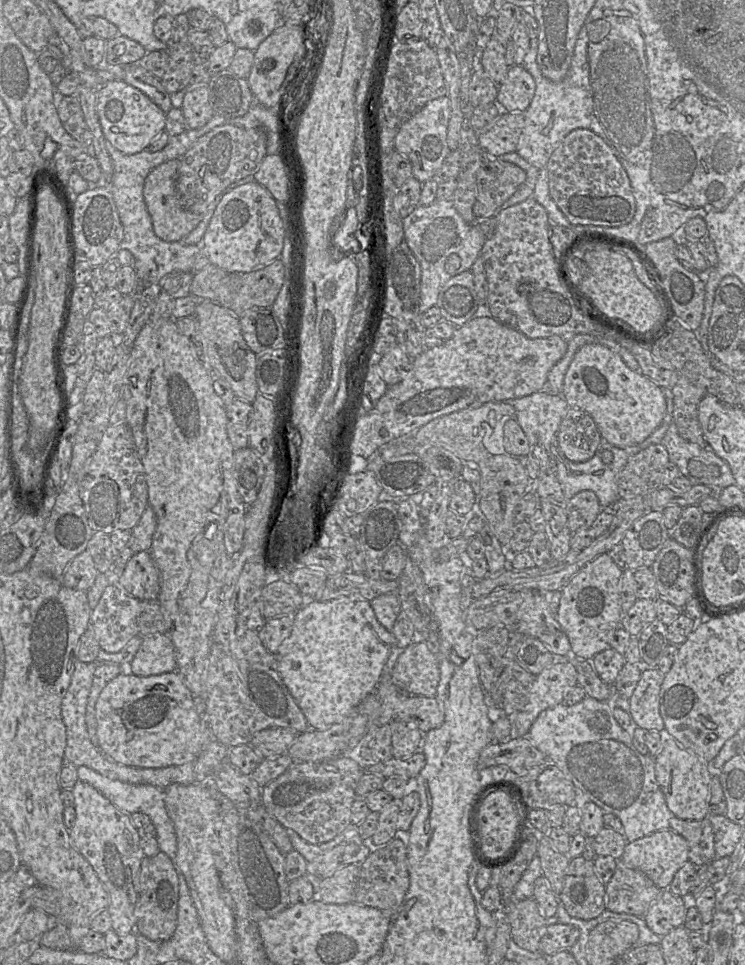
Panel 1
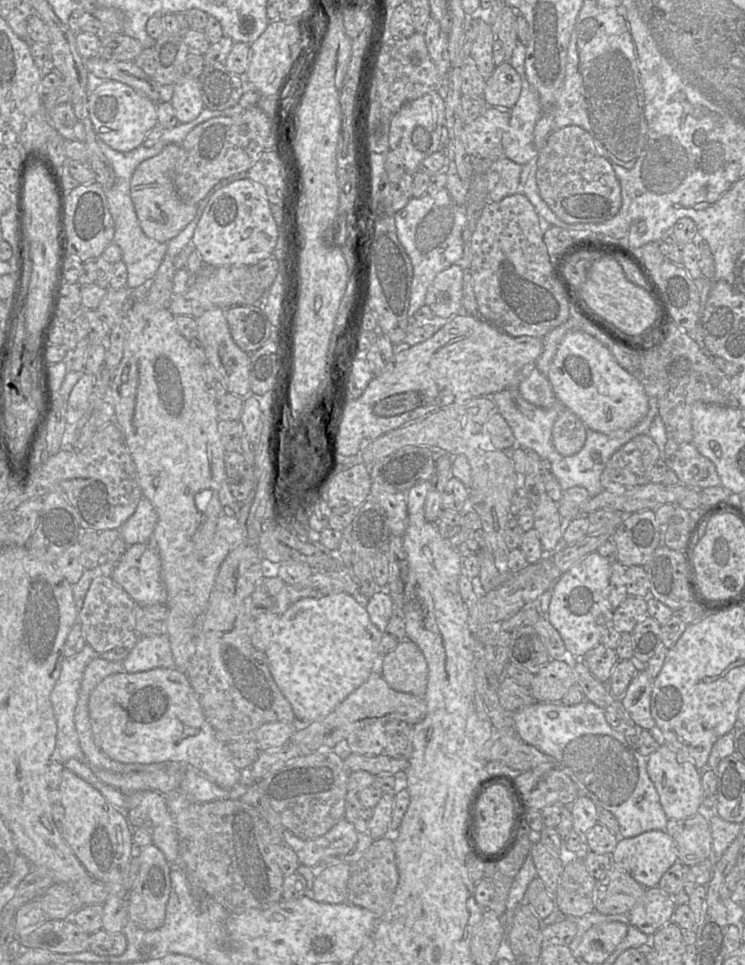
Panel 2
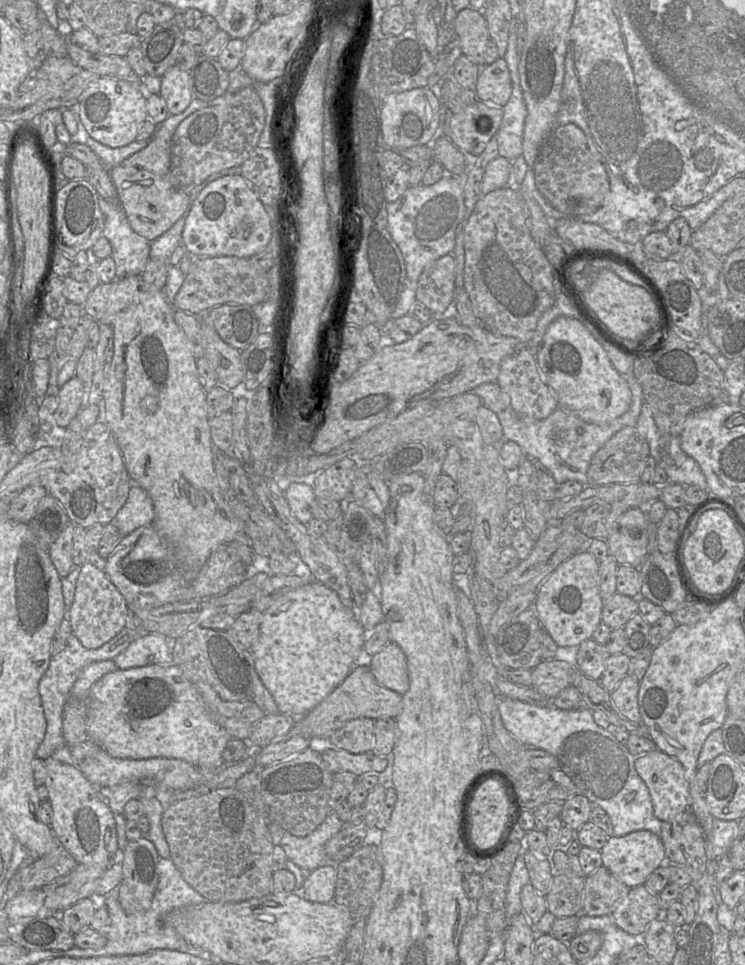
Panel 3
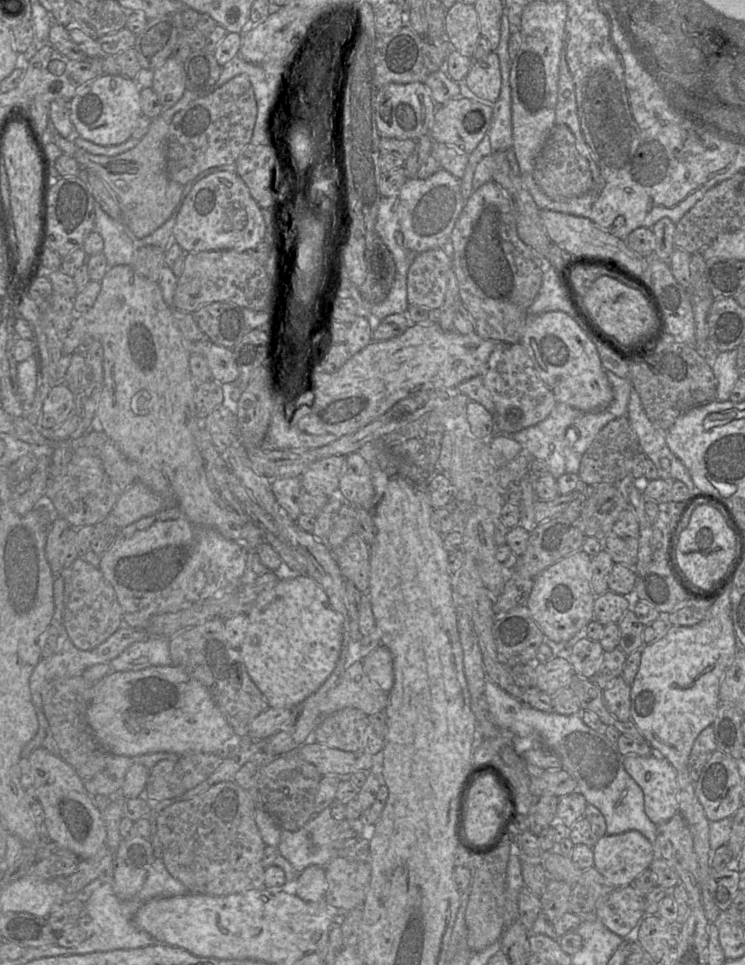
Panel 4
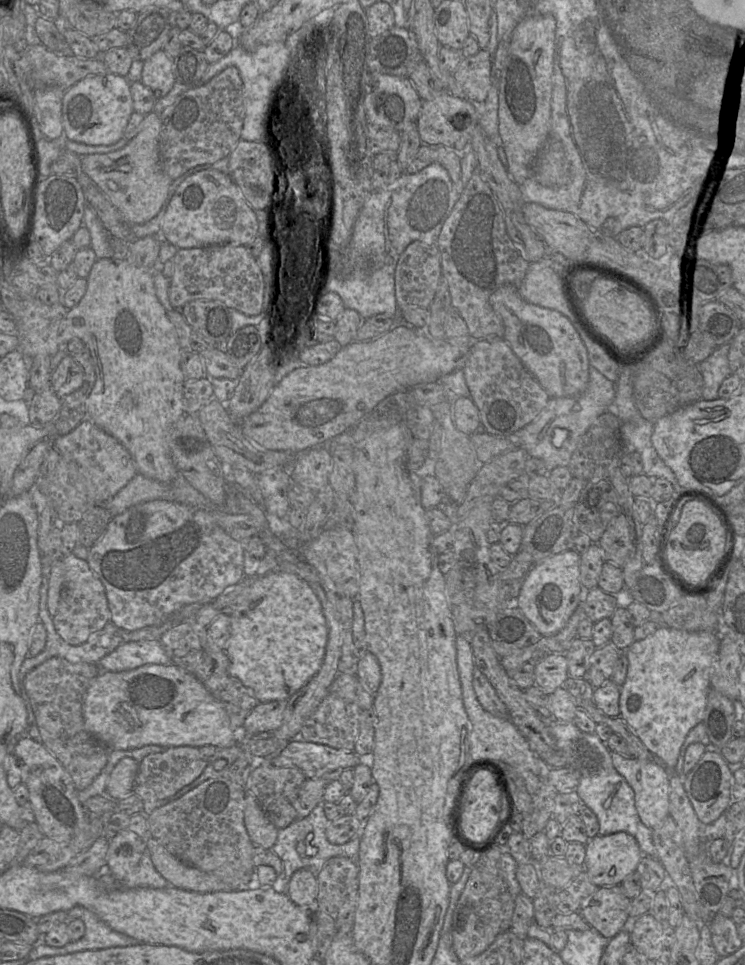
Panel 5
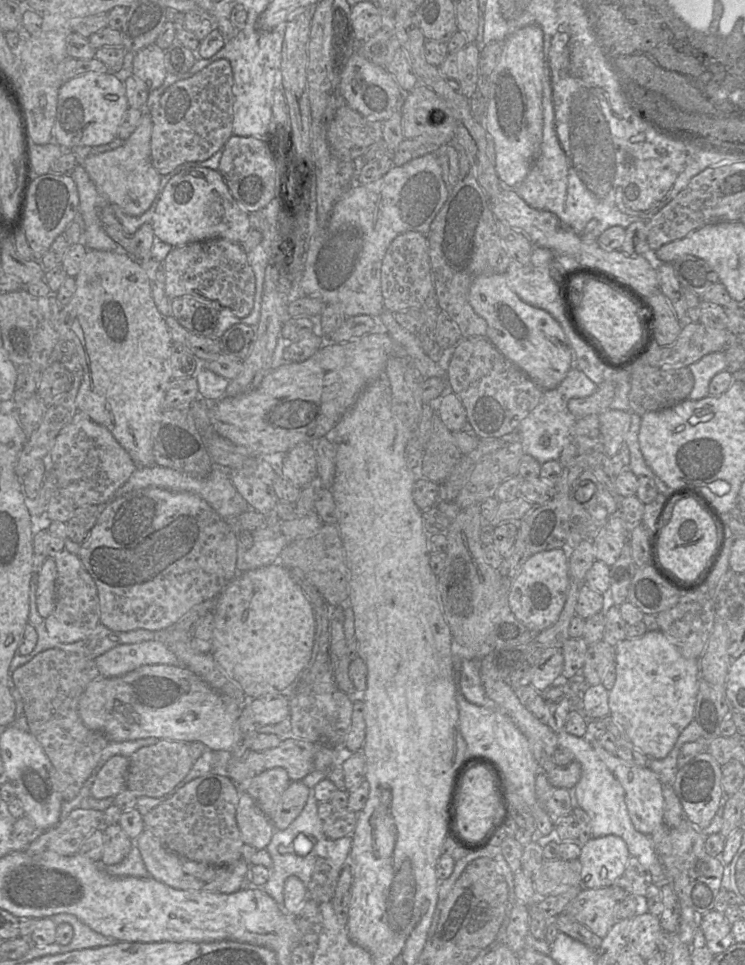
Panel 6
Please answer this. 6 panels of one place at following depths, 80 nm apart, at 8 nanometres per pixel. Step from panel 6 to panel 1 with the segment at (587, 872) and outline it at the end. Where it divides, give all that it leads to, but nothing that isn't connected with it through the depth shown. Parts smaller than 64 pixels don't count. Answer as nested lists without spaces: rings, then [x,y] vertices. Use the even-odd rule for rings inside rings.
[[[662,830],[625,846],[620,860],[647,876],[661,890],[668,890],[676,872],[688,862],[688,843],[672,830]]]

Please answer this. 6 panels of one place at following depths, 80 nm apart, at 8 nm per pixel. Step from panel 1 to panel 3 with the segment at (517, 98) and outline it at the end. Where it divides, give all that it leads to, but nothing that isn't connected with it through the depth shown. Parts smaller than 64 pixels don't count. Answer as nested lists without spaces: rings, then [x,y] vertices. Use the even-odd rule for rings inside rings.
[[[503,58],[481,67],[474,89],[477,99],[493,107],[504,107],[512,93],[509,68]]]

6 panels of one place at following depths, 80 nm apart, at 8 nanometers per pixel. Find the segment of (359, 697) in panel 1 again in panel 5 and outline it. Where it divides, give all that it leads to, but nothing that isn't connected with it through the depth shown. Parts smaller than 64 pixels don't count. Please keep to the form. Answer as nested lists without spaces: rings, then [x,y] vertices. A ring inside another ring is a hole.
[[[275,570],[247,577],[250,584],[237,597],[231,615],[231,635],[225,644],[229,672],[249,688],[259,702],[287,701],[320,670],[328,641],[328,626],[322,605],[309,584],[296,574]]]

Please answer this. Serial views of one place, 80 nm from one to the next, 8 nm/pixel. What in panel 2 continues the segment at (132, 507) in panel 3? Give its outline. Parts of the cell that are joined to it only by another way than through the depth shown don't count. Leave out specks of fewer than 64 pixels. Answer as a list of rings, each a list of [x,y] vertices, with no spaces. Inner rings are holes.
[[[144,496],[133,515],[121,526],[120,533],[128,546],[152,543],[157,523],[157,513],[151,502]]]

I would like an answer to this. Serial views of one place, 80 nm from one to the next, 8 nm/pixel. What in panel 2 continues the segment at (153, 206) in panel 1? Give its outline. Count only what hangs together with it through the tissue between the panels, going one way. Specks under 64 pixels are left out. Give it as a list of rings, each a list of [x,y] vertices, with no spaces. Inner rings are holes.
[[[167,145],[158,155],[143,161],[130,181],[130,196],[143,232],[149,238],[167,243],[184,230],[194,219],[197,206],[182,202],[174,188],[174,175],[180,158],[179,145]]]

